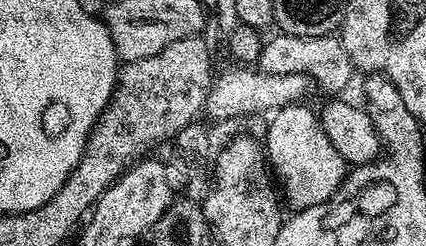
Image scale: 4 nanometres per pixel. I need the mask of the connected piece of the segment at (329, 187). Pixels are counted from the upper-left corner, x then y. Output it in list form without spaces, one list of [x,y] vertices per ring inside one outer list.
[[[299,103],[275,110],[264,136],[267,160],[279,183],[283,200],[295,212],[326,202],[342,185],[348,172],[345,157],[324,133],[319,114],[306,106]]]

